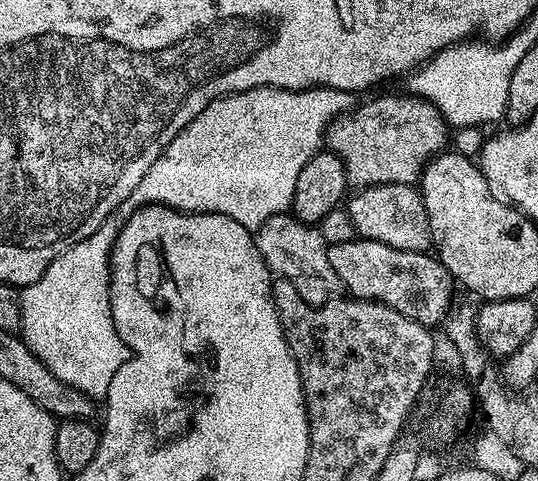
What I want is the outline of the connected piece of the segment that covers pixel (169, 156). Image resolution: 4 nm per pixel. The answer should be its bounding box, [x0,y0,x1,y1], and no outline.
[20,88,353,400]

